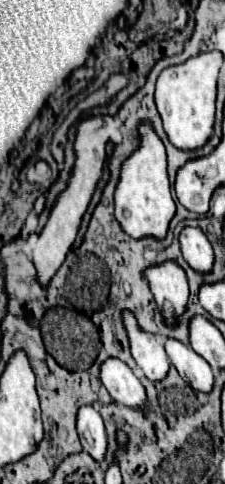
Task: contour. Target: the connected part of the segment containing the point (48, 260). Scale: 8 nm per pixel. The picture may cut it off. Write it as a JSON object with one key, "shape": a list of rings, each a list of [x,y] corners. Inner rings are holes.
{"shape":[[[91,116],[91,118],[85,118],[77,124],[77,134],[75,134],[73,148],[75,148],[75,164],[73,164],[71,176],[67,180],[67,188],[57,196],[55,206],[51,210],[51,216],[49,216],[45,228],[41,230],[39,240],[33,248],[33,262],[35,262],[37,274],[39,274],[39,280],[41,280],[43,286],[51,280],[55,270],[63,264],[65,254],[73,246],[79,224],[81,224],[81,218],[83,218],[83,214],[89,206],[89,200],[93,196],[93,190],[95,190],[95,186],[101,178],[101,168],[107,160],[107,154],[101,148],[101,116]]]}

